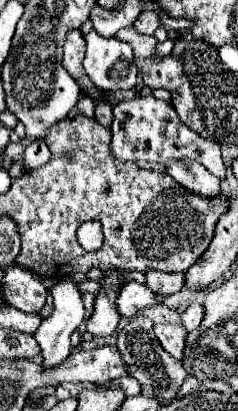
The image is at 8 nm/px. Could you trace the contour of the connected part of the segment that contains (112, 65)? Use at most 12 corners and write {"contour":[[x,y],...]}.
{"contour":[[84,35],[84,71],[100,91],[136,85],[134,51],[116,37]]}

